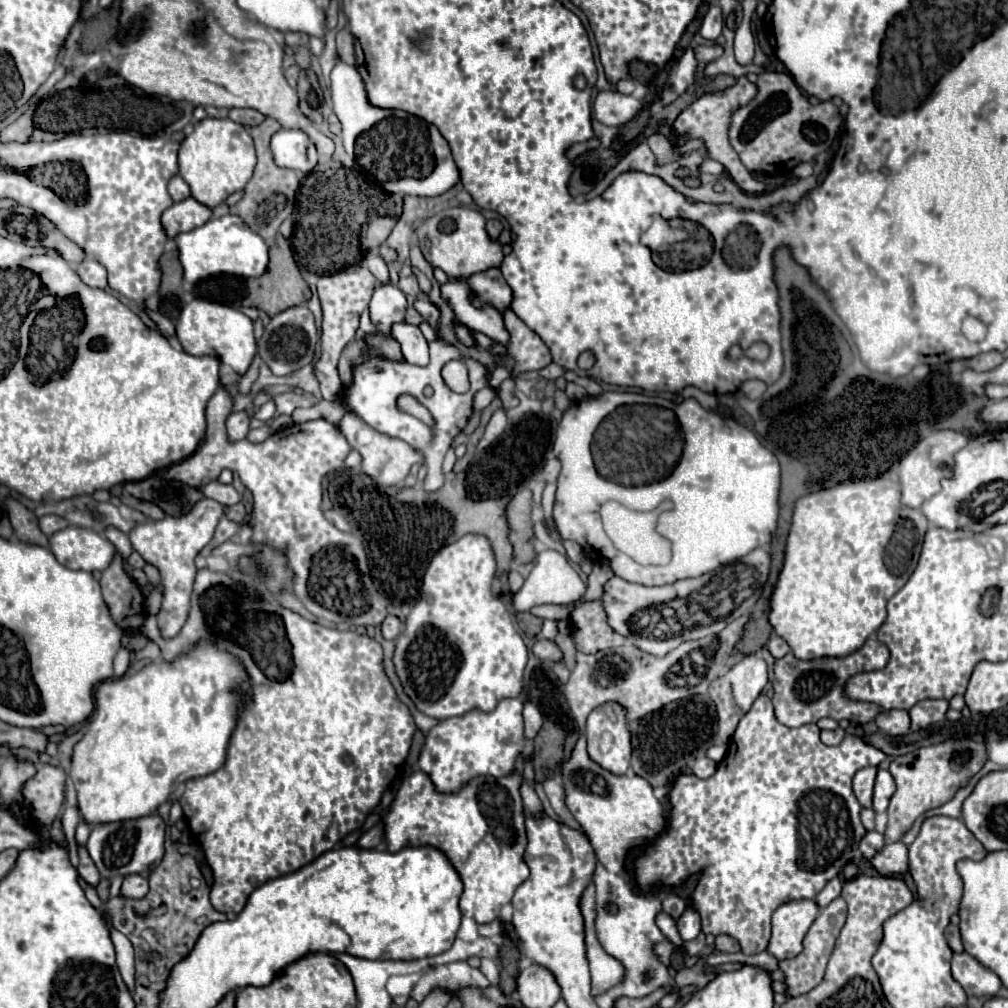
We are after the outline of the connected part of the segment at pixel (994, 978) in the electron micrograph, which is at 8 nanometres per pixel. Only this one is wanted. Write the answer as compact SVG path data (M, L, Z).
M961 952L953 954L951 960L951 972L953 978L963 986L967 996L995 996L1001 988L1001 980L995 972L979 964L971 954Z

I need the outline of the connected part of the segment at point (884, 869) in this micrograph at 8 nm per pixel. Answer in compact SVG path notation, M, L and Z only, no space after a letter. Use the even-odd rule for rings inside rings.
M893 842L883 846L873 858L871 864L881 870L881 874L901 874L907 872L907 846L903 842Z

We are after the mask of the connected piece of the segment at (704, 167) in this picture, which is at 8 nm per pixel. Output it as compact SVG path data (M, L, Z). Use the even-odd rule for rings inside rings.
M705 158L705 160L699 164L699 172L707 172L707 174L723 174L725 168L723 168L719 162L715 162L715 160L711 160L711 158Z

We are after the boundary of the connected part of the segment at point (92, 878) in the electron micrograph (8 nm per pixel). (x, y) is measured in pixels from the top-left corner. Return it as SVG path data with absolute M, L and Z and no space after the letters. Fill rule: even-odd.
M79 848L79 866L77 866L77 870L79 870L79 876L89 884L89 886L97 886L99 884L99 872L97 872L97 868L95 868L95 864L93 864L93 860L89 858L89 854L87 854L87 850L85 848Z

